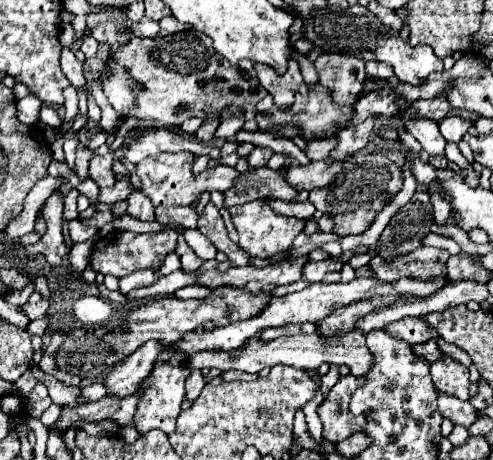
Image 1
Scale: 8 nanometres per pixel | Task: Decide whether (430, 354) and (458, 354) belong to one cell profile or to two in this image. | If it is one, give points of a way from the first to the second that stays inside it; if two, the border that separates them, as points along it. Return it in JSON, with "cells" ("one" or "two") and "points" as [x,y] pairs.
{"cells":"two","points":[[434,339],[435,342],[438,344],[440,350],[442,350],[442,352],[445,353],[445,355]]}

